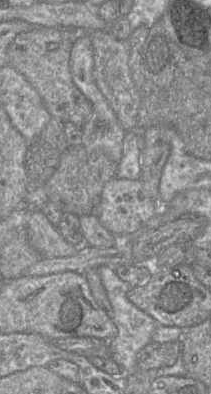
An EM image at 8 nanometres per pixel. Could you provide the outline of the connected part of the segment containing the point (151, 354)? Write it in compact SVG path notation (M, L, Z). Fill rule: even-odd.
M181 340L166 343L151 342L137 354L139 370L153 370L175 364L181 351Z

